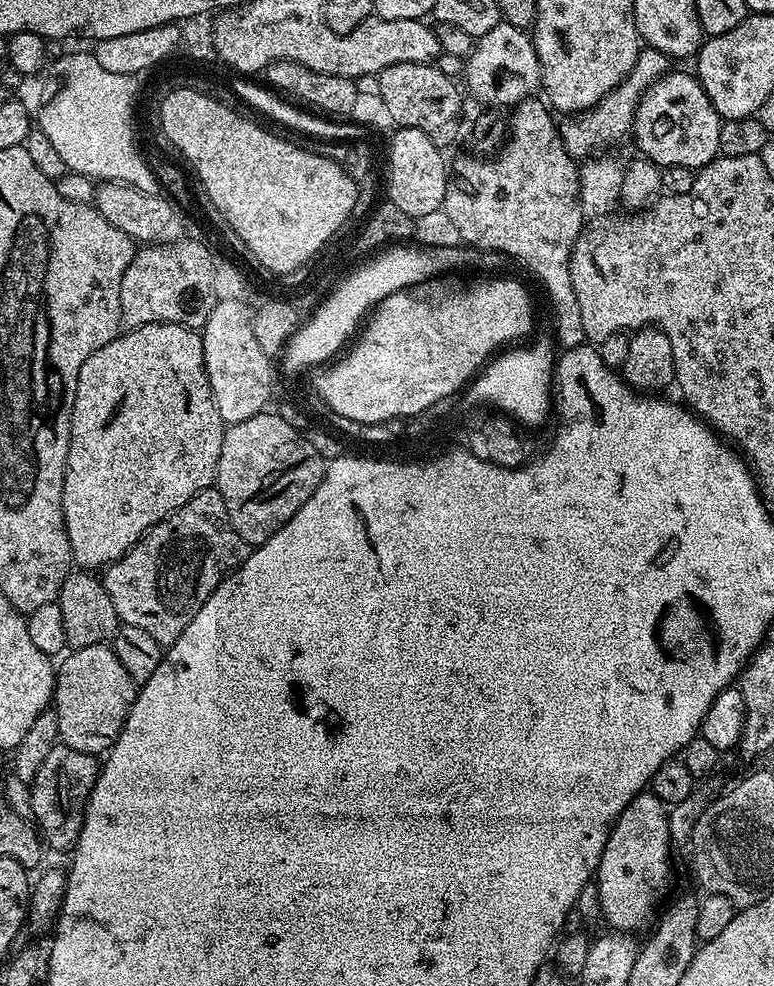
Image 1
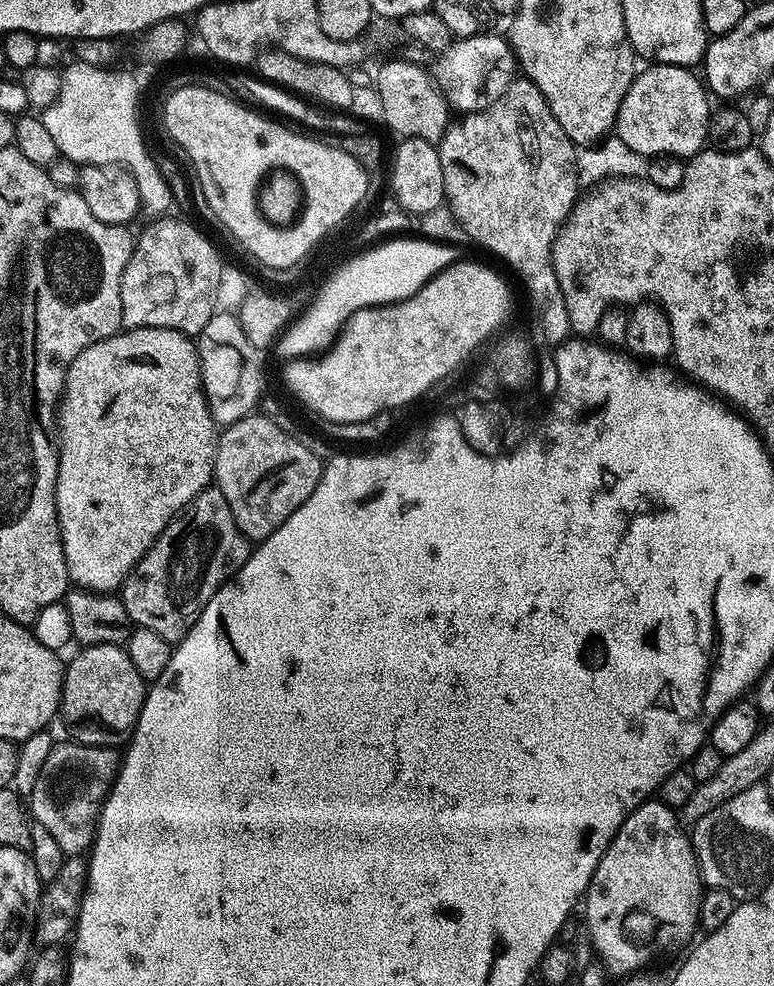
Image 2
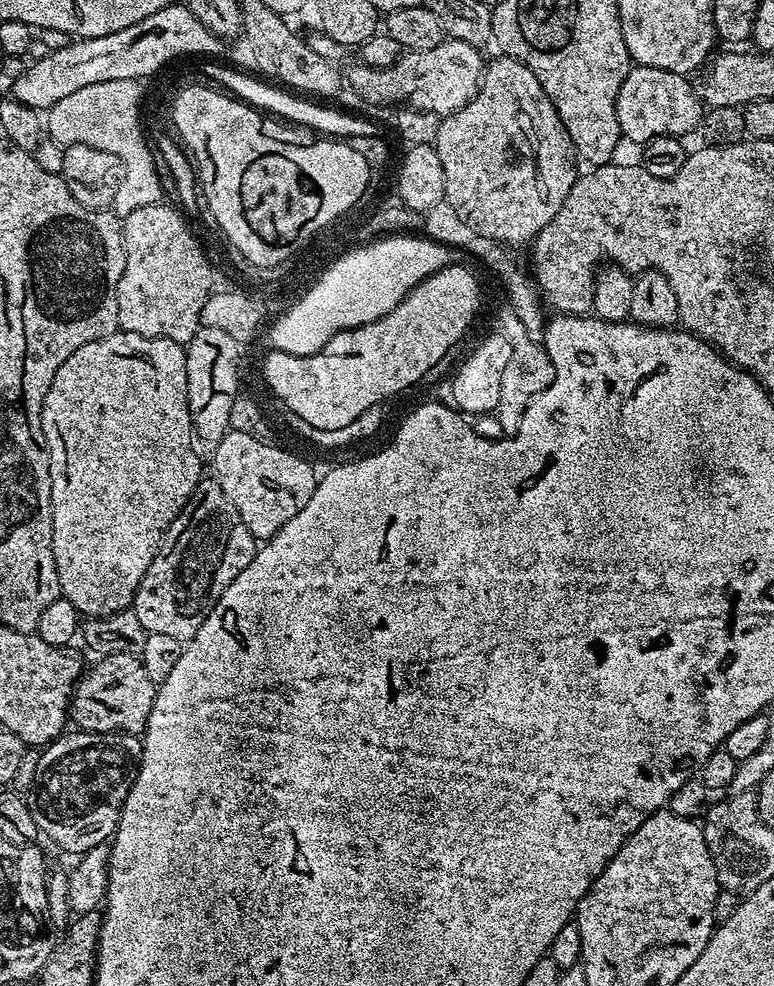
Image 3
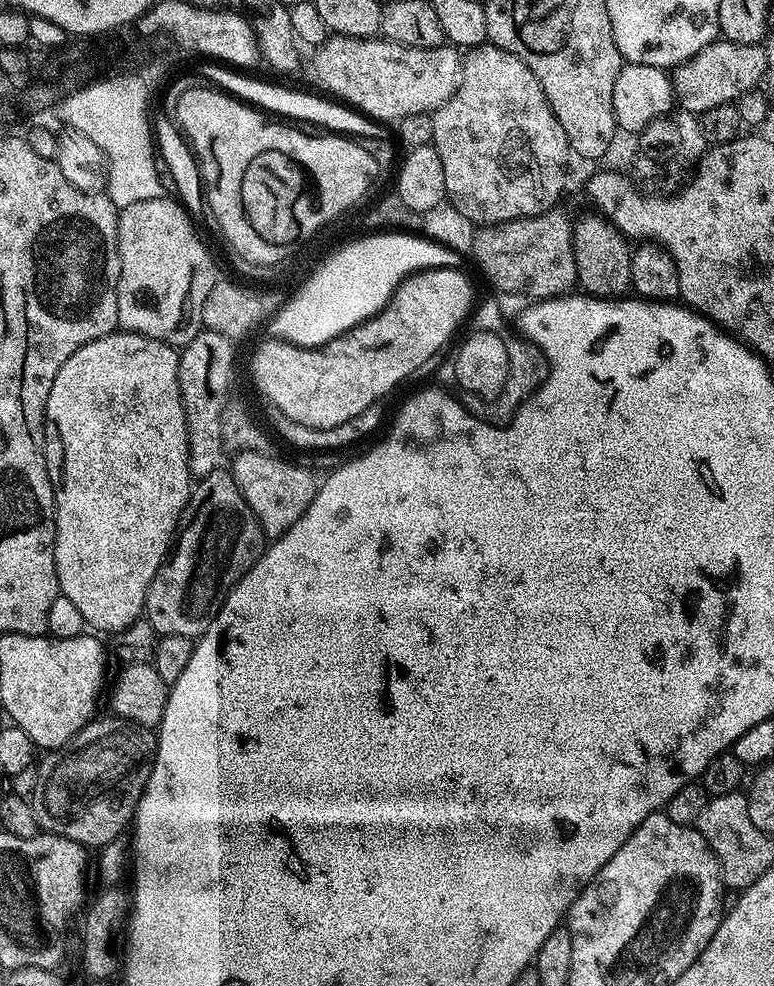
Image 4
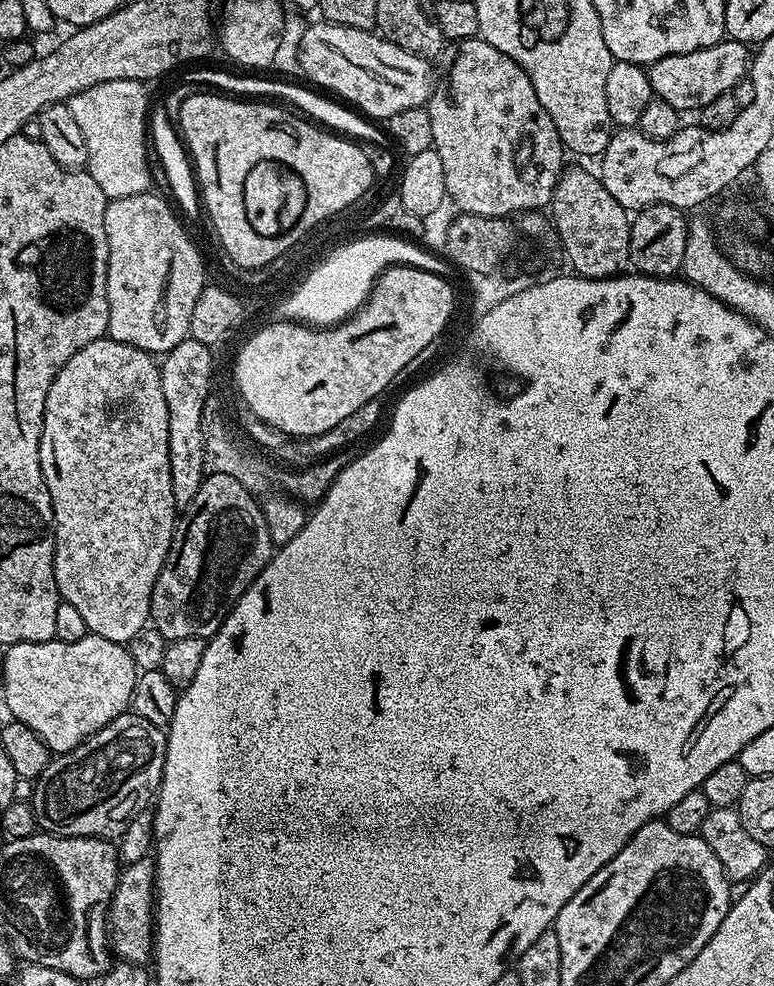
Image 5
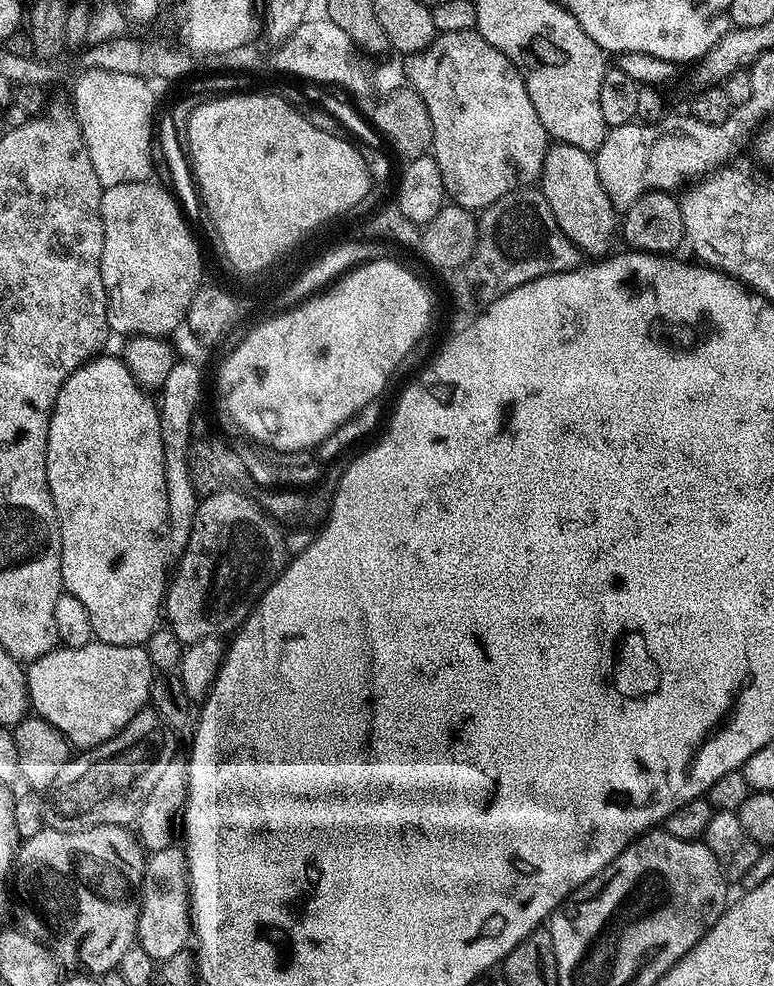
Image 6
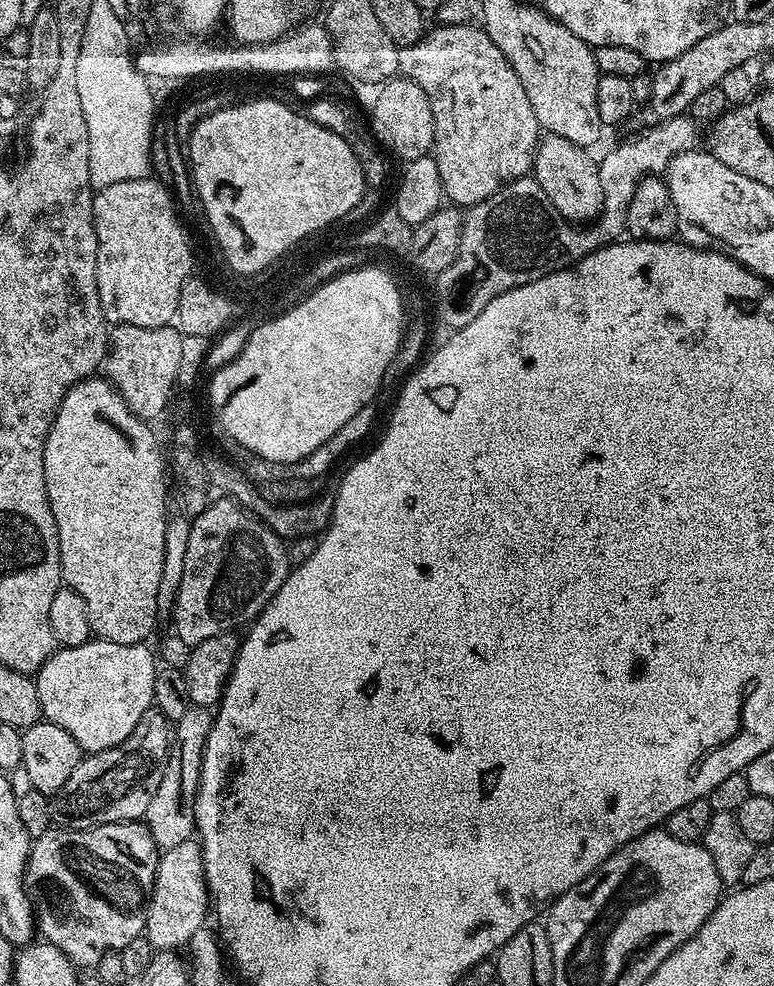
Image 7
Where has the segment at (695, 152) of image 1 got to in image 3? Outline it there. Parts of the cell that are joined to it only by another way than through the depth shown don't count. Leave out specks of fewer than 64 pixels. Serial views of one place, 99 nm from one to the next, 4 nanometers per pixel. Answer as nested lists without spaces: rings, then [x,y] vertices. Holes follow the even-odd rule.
[[[634,66],[618,90],[616,113],[620,135],[625,140],[633,140],[639,146],[659,136],[687,137],[687,132],[695,133],[702,119],[702,100],[692,89],[687,75],[661,68]]]

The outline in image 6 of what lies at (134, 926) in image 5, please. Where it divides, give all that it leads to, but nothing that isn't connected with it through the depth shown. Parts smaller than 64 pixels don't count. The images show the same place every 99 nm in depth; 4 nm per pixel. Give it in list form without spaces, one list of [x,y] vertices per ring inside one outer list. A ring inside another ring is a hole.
[[[173,846],[171,848],[167,848],[166,850],[158,850],[157,852],[151,853],[144,861],[144,881],[140,883],[138,889],[138,903],[140,905],[140,913],[138,914],[138,918],[136,919],[136,939],[138,941],[139,946],[142,950],[146,950],[146,953],[150,956],[152,960],[155,962],[163,962],[165,960],[169,960],[170,958],[174,958],[174,954],[178,954],[179,952],[185,951],[186,945],[184,943],[189,943],[190,940],[190,905],[188,903],[188,864],[184,859],[183,851],[179,847]]]

